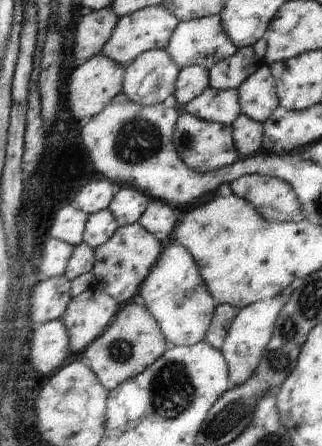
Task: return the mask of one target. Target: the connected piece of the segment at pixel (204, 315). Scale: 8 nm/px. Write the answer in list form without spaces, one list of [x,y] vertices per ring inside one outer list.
[[[166,245],[156,263],[151,267],[146,279],[139,287],[138,294],[144,299],[144,306],[158,322],[164,337],[172,346],[191,346],[205,339],[215,307],[218,305],[210,295],[195,259],[181,245]]]

